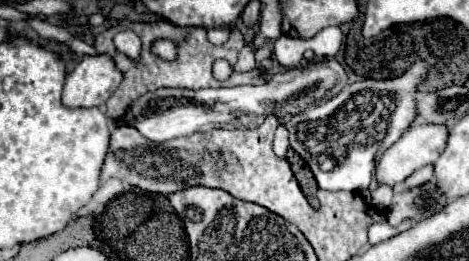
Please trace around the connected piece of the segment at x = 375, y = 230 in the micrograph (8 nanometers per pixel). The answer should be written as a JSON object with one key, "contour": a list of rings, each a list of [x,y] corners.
{"contour":[[[376,222],[376,224],[372,224],[368,238],[370,238],[370,244],[378,244],[378,242],[392,238],[394,234],[398,234],[398,228],[392,228],[388,222]]]}

